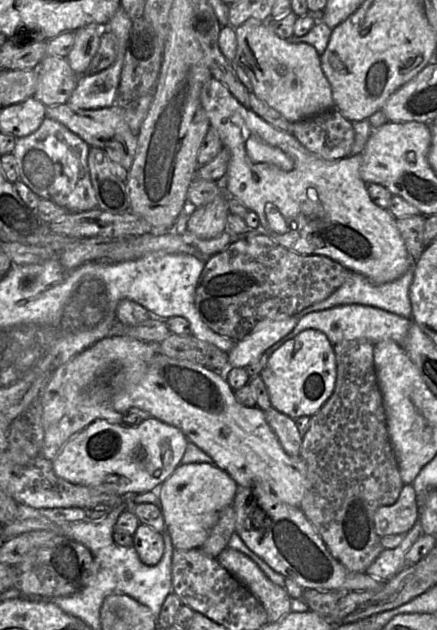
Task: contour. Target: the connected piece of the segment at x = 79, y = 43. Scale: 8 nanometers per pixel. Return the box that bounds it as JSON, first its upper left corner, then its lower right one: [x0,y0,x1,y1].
[66,24,105,76]

